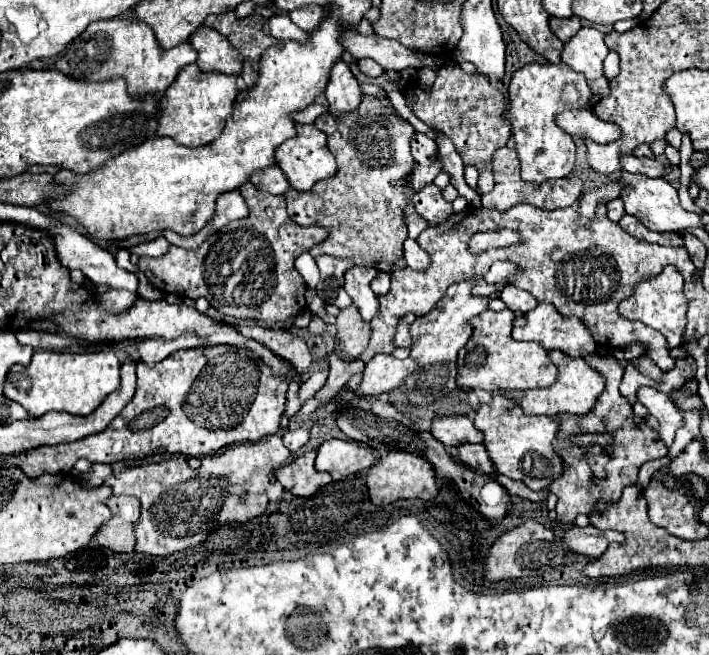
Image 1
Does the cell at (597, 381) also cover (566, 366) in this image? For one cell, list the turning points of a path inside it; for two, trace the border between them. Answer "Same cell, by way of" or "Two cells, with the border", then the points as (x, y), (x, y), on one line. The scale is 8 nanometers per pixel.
Same cell, by way of (577, 384)

